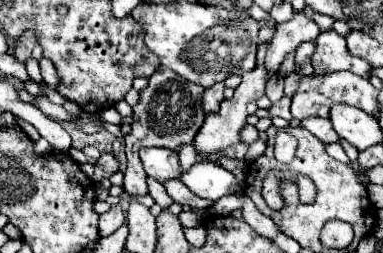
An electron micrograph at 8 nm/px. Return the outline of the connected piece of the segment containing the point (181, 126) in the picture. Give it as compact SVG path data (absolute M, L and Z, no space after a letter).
M158 67L150 77L146 89L140 91L140 103L134 107L134 123L130 135L124 137L124 151L126 151L126 171L124 171L124 189L128 195L142 197L148 195L147 175L139 158L138 149L142 147L176 147L184 143L192 143L198 129L204 123L204 111L200 107L200 93L204 89L196 87L182 79L168 67Z

